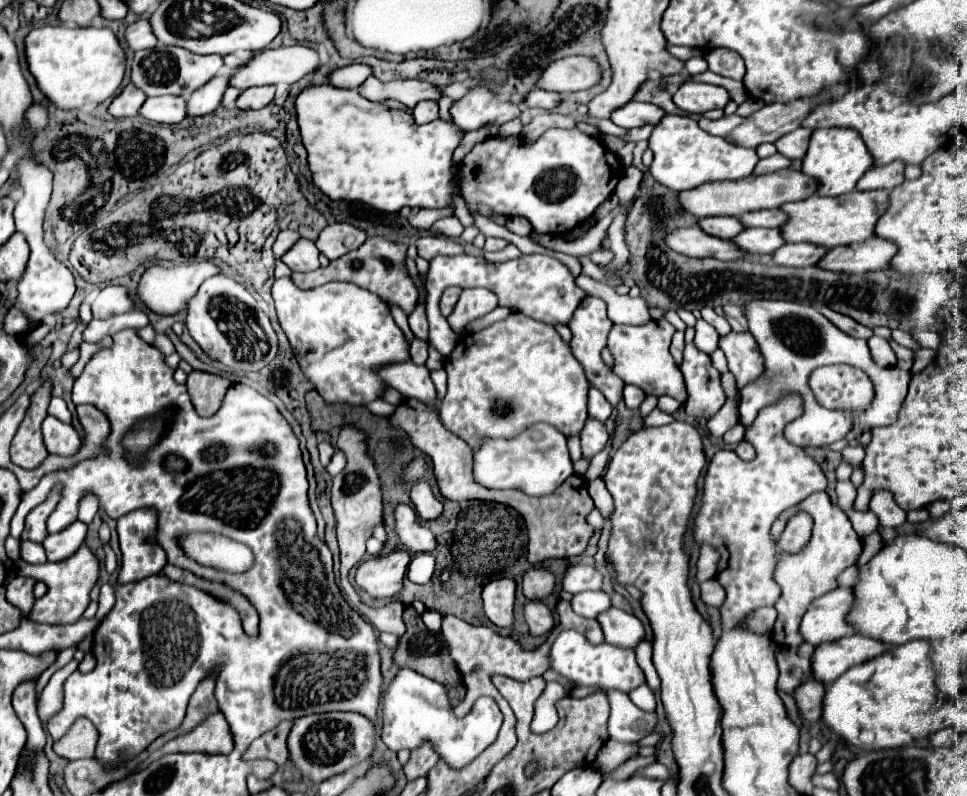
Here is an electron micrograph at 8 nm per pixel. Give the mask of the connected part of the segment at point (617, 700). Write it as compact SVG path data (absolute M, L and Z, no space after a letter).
M576 687L572 691L572 697L584 698L590 693L604 691L610 699L610 721L608 721L608 733L616 741L640 741L642 737L650 735L658 723L656 711L642 711L638 709L630 697L622 691L602 689L602 687Z

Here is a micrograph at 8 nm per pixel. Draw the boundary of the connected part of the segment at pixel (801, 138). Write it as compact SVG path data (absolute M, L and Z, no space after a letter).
M798 127L796 131L790 131L788 135L780 137L774 145L778 149L778 153L782 153L784 157L788 157L790 161L796 159L804 159L806 149L808 149L808 137L810 137L810 129L802 129Z

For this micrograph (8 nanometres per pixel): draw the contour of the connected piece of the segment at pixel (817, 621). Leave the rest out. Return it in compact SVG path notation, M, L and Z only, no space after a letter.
M834 589L824 597L812 601L808 613L802 619L802 637L812 645L836 641L854 635L854 627L846 621L846 615L854 607L852 589Z

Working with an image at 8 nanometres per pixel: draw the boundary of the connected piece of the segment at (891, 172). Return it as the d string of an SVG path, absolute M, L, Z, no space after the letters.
M892 161L886 165L872 165L872 169L868 169L868 173L864 173L864 177L860 177L860 181L856 183L858 191L868 191L868 189L894 189L896 185L900 185L900 181L904 181L904 161Z

